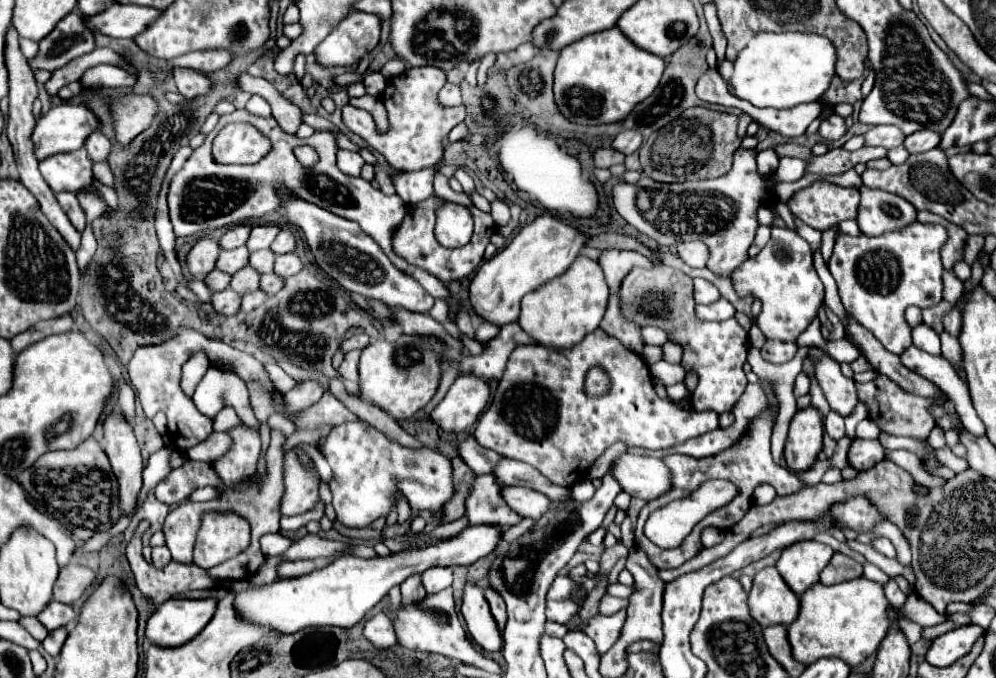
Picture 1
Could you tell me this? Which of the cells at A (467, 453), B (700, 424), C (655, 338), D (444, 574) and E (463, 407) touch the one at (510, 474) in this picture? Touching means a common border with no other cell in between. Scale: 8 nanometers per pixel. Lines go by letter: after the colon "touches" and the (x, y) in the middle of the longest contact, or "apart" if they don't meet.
A: touches (495, 465)
B: touches (537, 470)
C: apart
D: apart
E: apart

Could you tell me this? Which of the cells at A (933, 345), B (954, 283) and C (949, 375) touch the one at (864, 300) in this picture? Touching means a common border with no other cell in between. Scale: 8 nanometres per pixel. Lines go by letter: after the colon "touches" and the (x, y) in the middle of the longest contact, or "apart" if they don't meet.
A: touches (912, 335)
B: touches (942, 284)
C: touches (905, 349)

